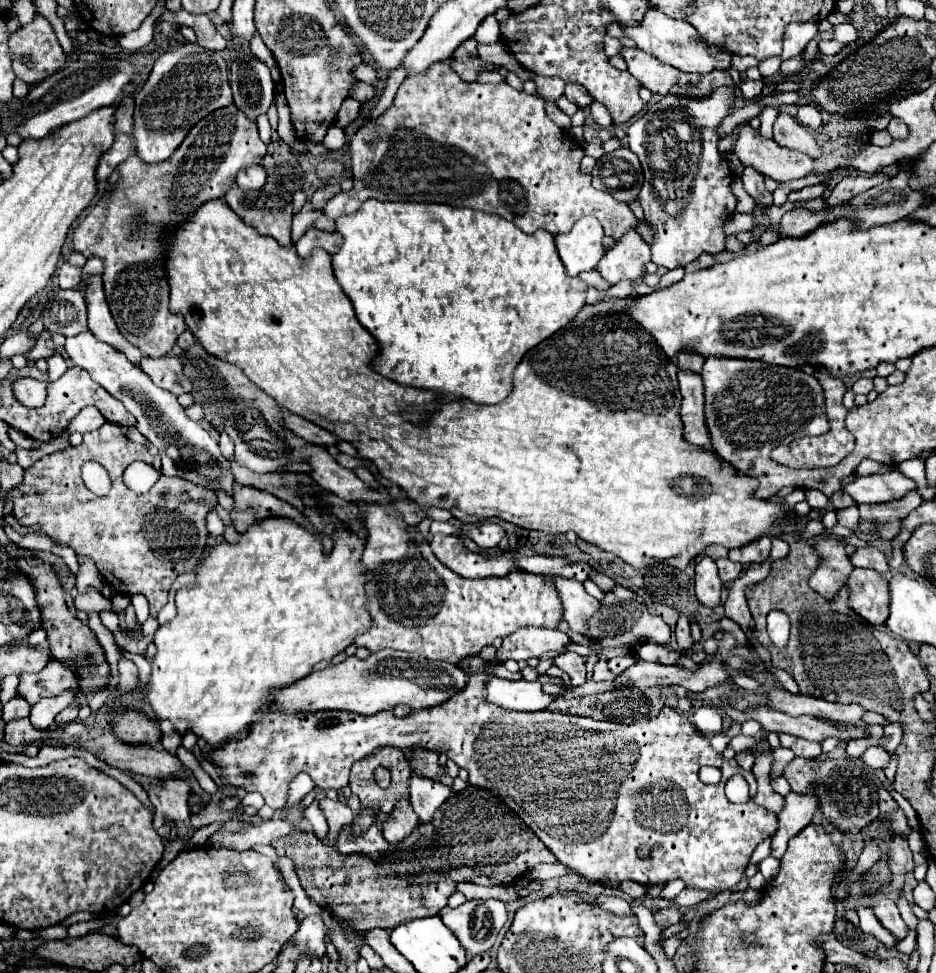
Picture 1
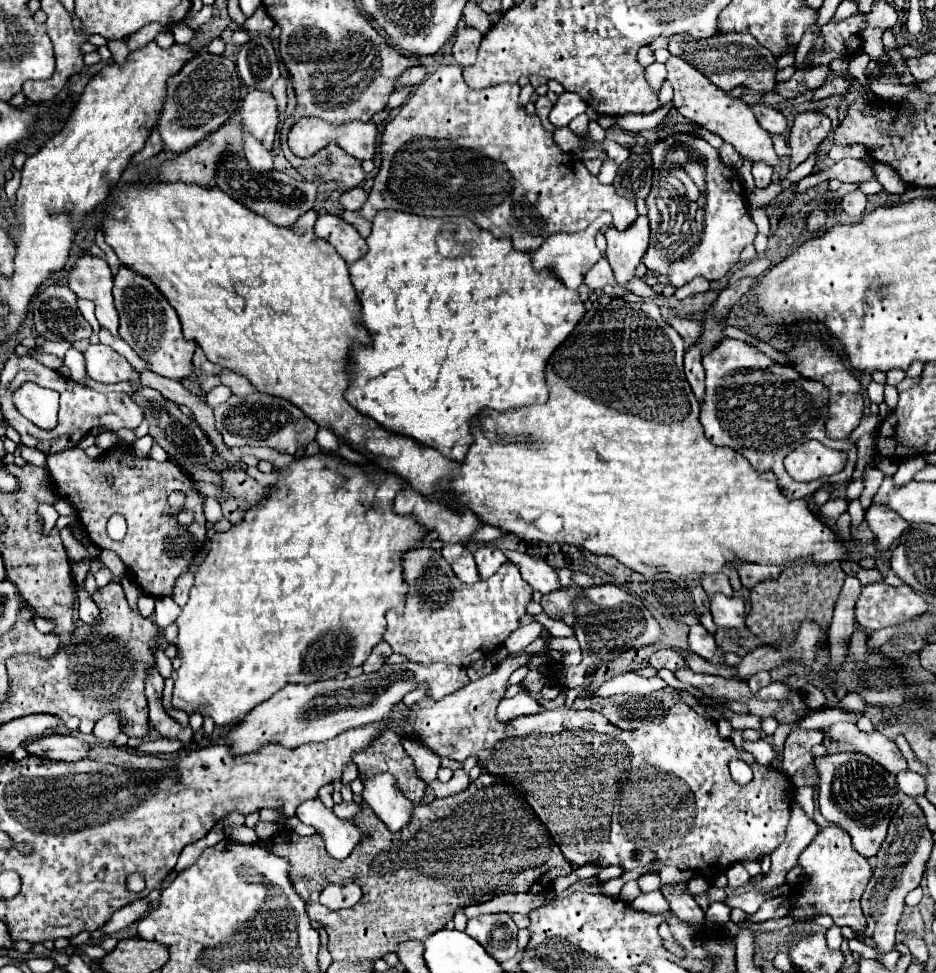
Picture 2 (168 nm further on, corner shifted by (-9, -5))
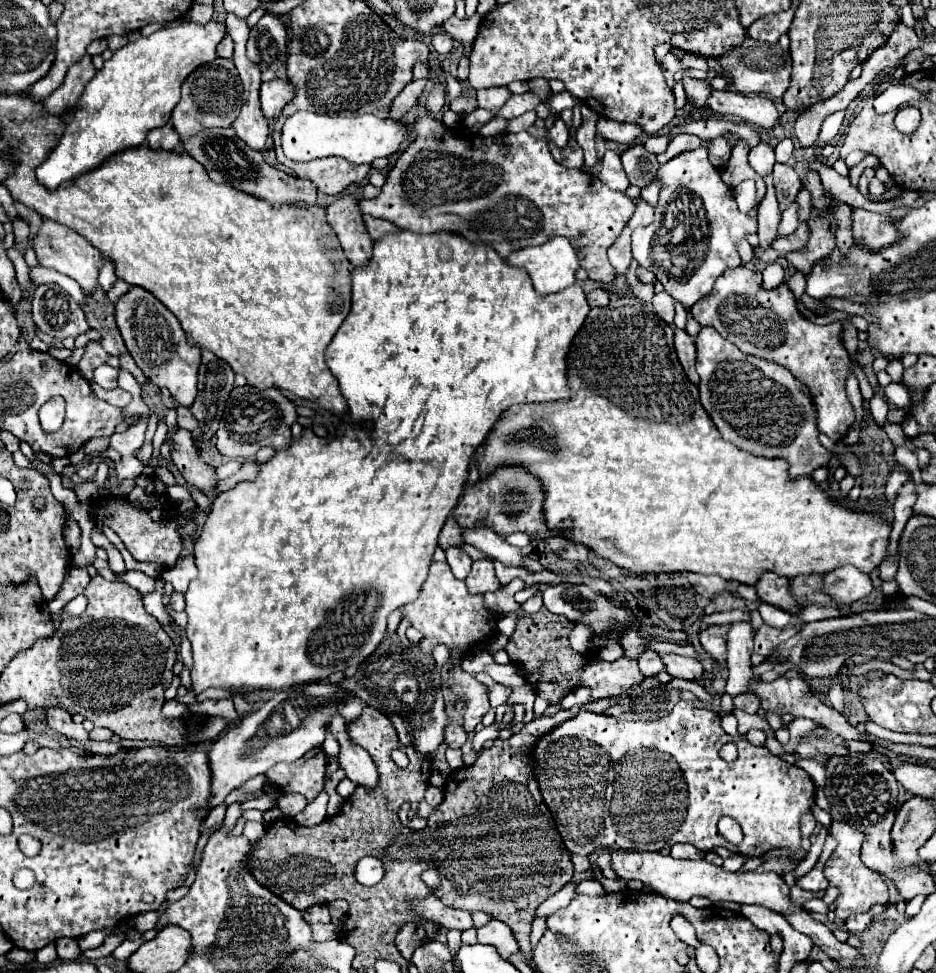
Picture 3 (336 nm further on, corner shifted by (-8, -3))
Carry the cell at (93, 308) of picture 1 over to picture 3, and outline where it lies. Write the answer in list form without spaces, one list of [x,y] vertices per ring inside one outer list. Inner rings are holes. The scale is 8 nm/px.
[[[43,219],[43,225],[39,229],[39,233],[33,237],[31,241],[33,251],[37,253],[39,261],[43,267],[51,267],[63,275],[69,275],[71,279],[75,279],[85,291],[93,291],[97,287],[97,275],[99,275],[99,259],[103,261],[101,253],[79,233],[75,233],[73,229],[59,225],[51,219]]]

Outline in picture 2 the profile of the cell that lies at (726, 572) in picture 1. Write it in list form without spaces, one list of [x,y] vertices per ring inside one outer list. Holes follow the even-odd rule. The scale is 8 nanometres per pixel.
[[[714,573],[714,575],[704,575],[702,577],[702,587],[708,595],[712,593],[724,593],[724,595],[732,595],[732,585],[730,585],[730,579],[724,575],[724,573]]]

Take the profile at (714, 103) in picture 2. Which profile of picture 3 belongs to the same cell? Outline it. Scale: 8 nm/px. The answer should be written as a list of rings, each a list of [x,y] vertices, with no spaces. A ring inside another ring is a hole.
[[[685,69],[685,77],[683,77],[681,83],[685,85],[685,93],[691,97],[691,105],[693,105],[693,107],[699,107],[699,109],[705,113],[705,111],[707,111],[707,109],[705,109],[705,99],[709,97],[711,87],[705,85],[705,81],[695,81],[695,79],[691,79],[691,77],[687,75],[687,69]]]

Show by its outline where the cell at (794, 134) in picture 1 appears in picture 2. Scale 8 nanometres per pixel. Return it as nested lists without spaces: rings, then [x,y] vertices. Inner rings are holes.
[[[754,105],[754,115],[758,117],[758,123],[768,131],[768,133],[784,133],[786,131],[786,117],[766,105]]]

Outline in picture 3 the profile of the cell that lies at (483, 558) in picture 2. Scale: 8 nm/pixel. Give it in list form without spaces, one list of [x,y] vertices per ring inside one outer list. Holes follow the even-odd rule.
[[[489,559],[473,561],[473,569],[471,569],[469,577],[465,579],[465,583],[467,583],[471,595],[499,589],[499,579],[495,577],[495,569]]]

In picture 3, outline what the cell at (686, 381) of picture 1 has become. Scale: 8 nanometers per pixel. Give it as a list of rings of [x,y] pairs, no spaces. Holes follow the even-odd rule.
[[[675,329],[675,353],[689,377],[691,383],[699,383],[699,375],[695,371],[695,339],[687,335],[687,331],[683,329]]]

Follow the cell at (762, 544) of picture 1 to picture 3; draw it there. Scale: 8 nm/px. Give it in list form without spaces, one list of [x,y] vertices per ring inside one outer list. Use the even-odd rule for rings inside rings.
[[[765,573],[765,575],[761,575],[755,589],[757,589],[759,599],[773,605],[773,607],[779,607],[779,609],[793,613],[793,615],[799,615],[803,611],[803,607],[791,595],[787,577],[781,577],[777,573]]]

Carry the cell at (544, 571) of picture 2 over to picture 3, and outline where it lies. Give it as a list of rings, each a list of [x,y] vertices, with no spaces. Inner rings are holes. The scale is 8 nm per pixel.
[[[477,527],[477,529],[463,531],[463,539],[465,539],[465,543],[481,549],[483,553],[491,555],[493,559],[501,561],[503,565],[521,567],[521,561],[523,561],[521,551],[517,547],[511,547],[509,543],[505,543],[501,537],[493,535],[493,531],[489,531],[487,527]]]

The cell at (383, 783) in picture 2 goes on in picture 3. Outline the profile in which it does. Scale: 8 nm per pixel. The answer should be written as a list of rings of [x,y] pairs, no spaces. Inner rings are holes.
[[[347,731],[337,733],[335,739],[339,741],[339,747],[341,747],[339,757],[337,757],[337,763],[347,773],[347,777],[355,785],[377,787],[377,767],[375,767],[373,759],[369,757],[369,753],[363,751],[357,743],[353,743],[349,739],[349,733]]]

